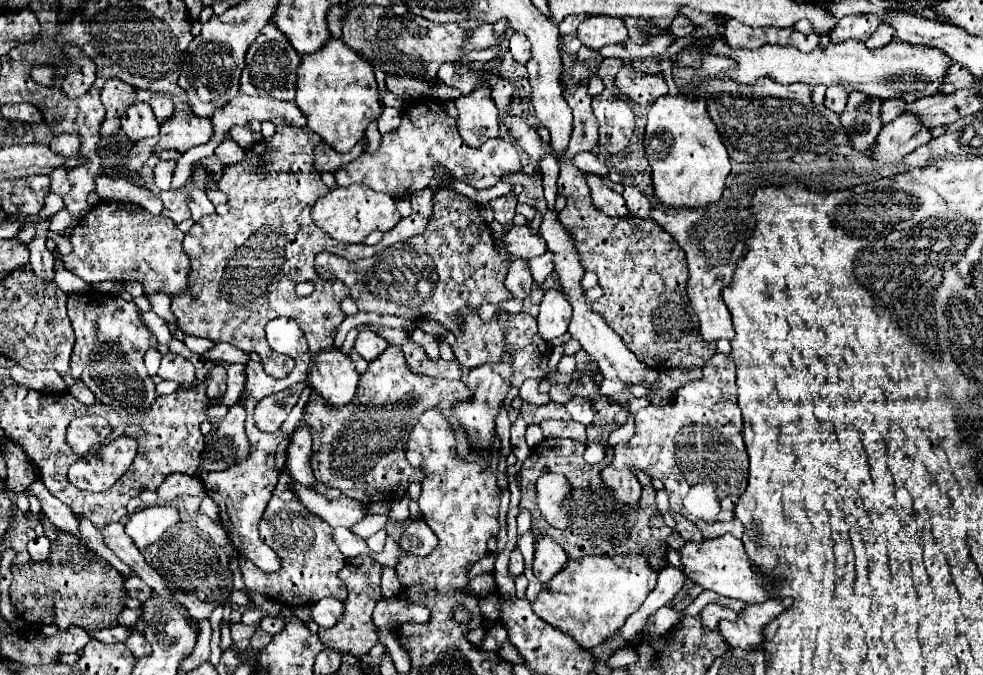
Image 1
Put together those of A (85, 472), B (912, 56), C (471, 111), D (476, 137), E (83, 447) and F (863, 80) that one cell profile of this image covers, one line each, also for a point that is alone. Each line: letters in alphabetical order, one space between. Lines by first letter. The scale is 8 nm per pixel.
A
B F
C D
E

